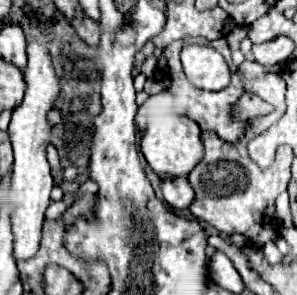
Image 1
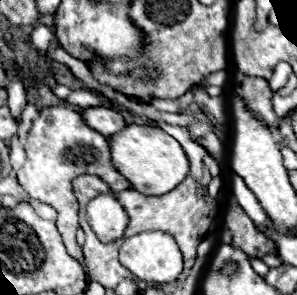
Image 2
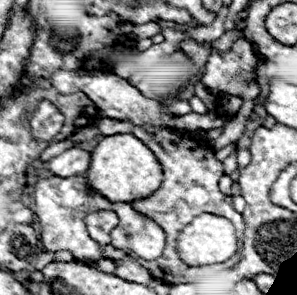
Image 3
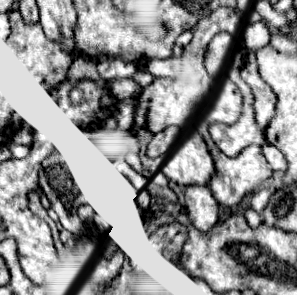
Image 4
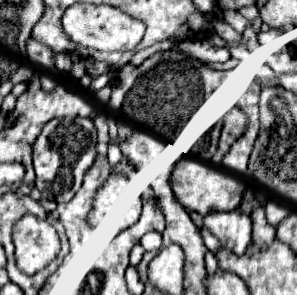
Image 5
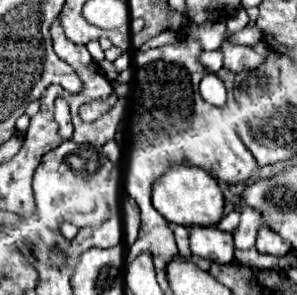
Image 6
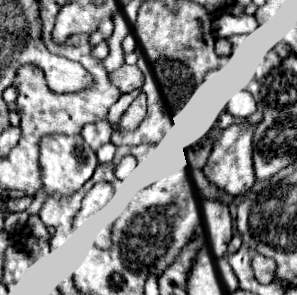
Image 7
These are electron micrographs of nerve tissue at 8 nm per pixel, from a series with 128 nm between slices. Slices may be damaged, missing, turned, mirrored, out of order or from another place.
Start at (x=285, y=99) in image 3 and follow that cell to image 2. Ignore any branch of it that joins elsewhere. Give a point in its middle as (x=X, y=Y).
(x=251, y=155)

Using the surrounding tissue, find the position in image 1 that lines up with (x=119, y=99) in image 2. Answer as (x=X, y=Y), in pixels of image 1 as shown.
(x=164, y=211)

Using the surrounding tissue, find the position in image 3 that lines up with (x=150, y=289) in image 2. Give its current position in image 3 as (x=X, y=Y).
(x=216, y=265)

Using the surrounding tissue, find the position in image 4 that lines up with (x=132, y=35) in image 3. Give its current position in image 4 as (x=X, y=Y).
(x=63, y=230)

